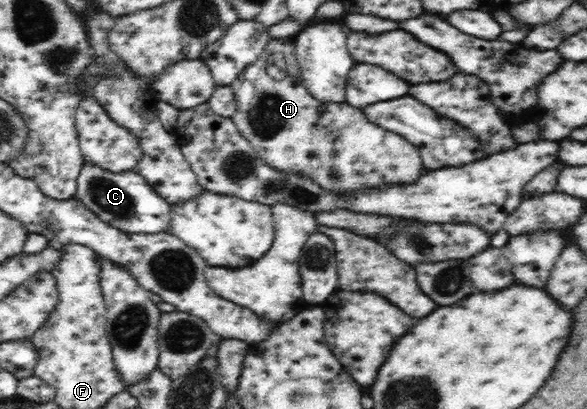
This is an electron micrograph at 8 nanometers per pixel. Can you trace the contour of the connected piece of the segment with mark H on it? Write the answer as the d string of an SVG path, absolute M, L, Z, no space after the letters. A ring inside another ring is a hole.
M294 37L272 38L260 57L230 85L237 103L236 114L231 119L258 156L272 168L310 177L336 194L416 183L423 167L419 150L396 133L369 122L360 108L314 98L300 74L294 47ZM270 63L274 75L268 75Z

